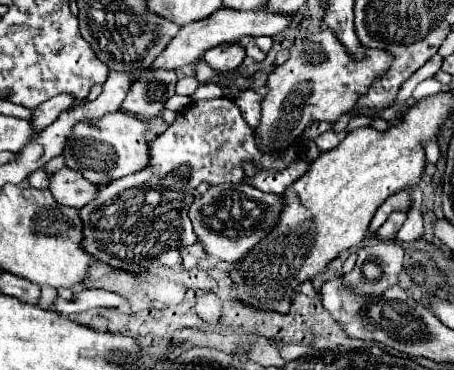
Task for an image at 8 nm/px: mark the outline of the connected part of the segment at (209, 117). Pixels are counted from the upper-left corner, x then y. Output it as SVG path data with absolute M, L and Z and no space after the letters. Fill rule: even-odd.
M223 96L217 100L195 102L187 110L179 112L175 122L149 144L149 164L141 172L101 184L97 188L97 196L79 210L79 218L83 222L81 248L85 248L85 252L95 260L133 274L143 272L151 266L181 266L179 250L197 242L189 220L189 202L193 202L193 190L199 182L241 182L245 176L241 162L253 162L261 164L267 170L279 170L285 168L293 158L297 158L295 148L289 148L289 152L283 152L281 156L261 154L255 148L253 128L247 126L247 122L241 118L241 112L233 100Z

